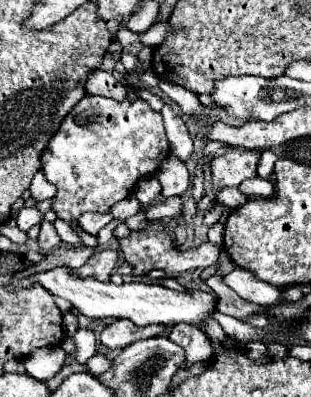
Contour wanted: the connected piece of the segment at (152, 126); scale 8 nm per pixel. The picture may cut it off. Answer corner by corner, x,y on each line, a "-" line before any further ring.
86,94
64,118
58,132
48,142
44,154
42,154
42,172
50,184
58,188
54,196
54,206
58,218
64,222
78,220
80,214
86,212
108,212
112,204
128,198
134,192
134,186
138,180
142,180
148,174
154,174
162,160
168,156
168,138
162,122
162,114
152,110
146,100
112,100
104,96
92,96

